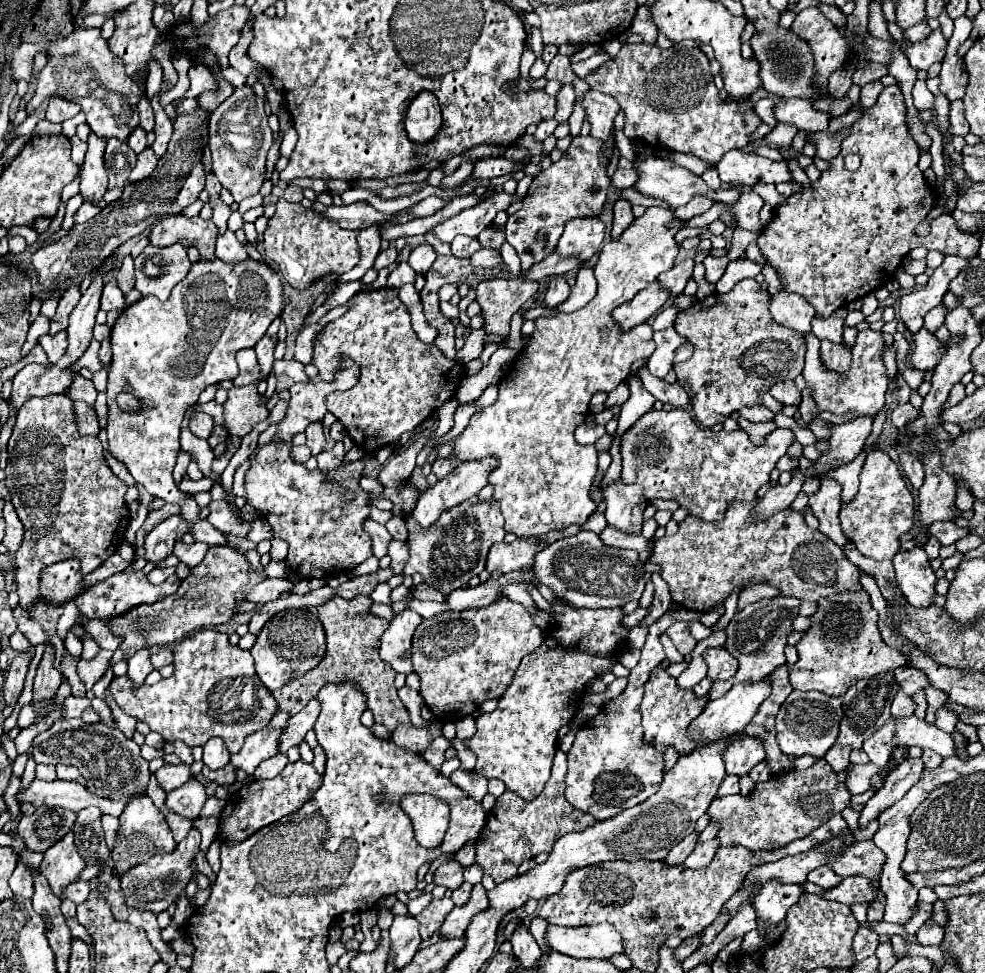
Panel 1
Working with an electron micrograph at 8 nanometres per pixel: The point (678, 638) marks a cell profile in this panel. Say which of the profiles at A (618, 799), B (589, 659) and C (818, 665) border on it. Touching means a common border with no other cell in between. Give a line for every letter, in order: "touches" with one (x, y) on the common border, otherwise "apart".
A: touches (674, 622)
B: apart
C: apart

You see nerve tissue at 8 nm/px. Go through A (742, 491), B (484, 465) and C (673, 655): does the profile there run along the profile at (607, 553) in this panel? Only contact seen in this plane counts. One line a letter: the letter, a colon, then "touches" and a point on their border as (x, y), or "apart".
A: apart
B: apart
C: apart

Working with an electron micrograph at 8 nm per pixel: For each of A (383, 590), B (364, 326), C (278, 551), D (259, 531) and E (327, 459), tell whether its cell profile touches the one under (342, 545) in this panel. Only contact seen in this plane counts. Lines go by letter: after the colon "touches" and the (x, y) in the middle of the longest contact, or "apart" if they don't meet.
A: apart
B: touches (326, 400)
C: touches (287, 544)
D: touches (268, 523)
E: touches (329, 471)

